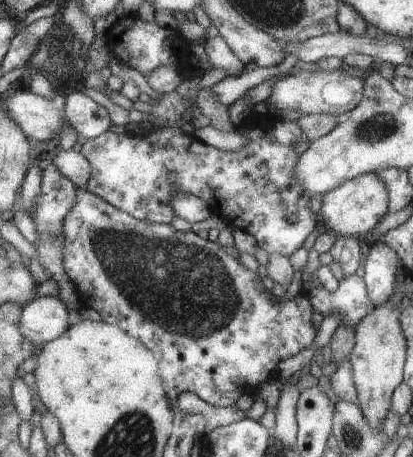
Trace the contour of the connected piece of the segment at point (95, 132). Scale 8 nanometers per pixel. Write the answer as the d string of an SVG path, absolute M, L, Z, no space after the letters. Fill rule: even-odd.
M81 92L67 95L64 112L70 127L86 139L101 135L112 125L107 110Z

